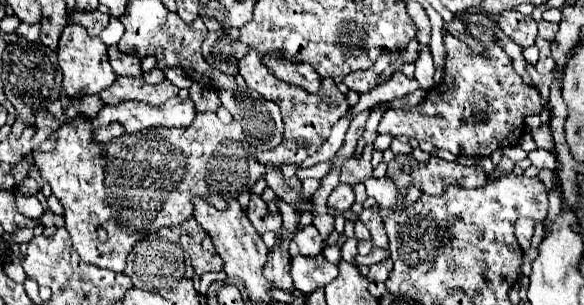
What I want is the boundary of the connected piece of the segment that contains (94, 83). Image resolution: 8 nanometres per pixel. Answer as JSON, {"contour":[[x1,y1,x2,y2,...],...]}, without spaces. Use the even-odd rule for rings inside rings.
{"contour":[[79,24,65,26,61,40,59,40,57,56,59,56,59,66,63,70,63,92,65,92,65,100,69,104,83,98,83,96,99,94,103,88,109,88,117,78,117,74,113,72,113,68,109,64,107,46,103,44,103,40,91,38,87,34,87,30]]}

